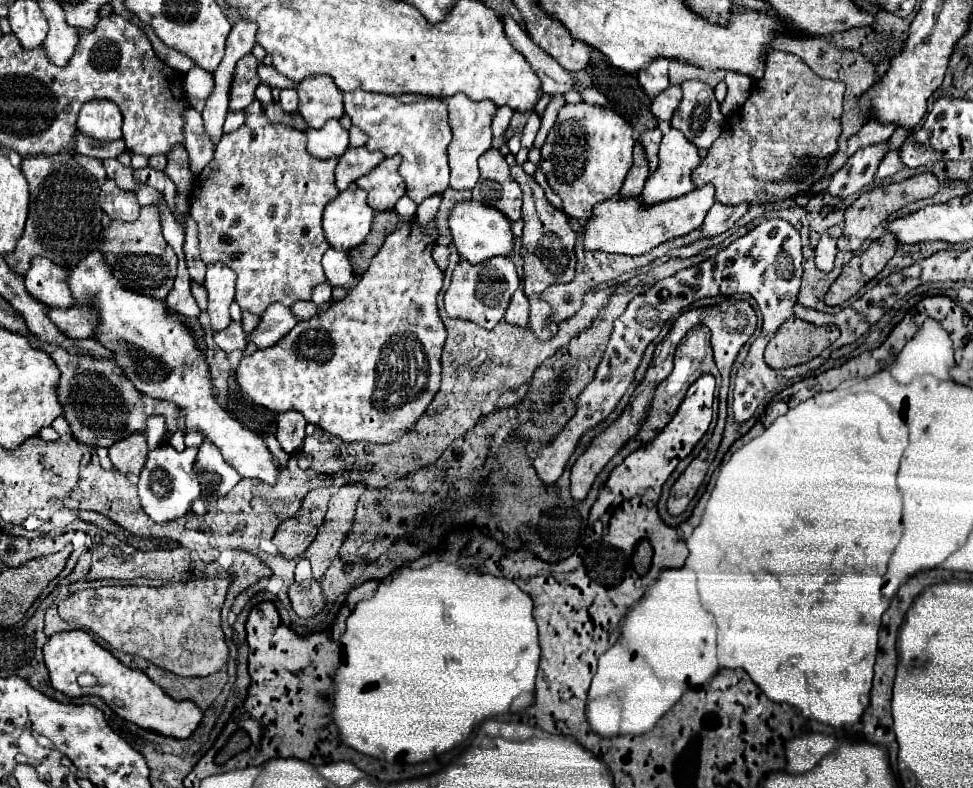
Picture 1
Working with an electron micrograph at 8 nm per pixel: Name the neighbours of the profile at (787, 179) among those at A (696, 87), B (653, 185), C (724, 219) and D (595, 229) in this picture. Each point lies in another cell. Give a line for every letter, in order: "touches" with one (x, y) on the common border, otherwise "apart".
A: touches (719, 134)
B: touches (691, 174)
C: touches (733, 204)
D: touches (712, 186)

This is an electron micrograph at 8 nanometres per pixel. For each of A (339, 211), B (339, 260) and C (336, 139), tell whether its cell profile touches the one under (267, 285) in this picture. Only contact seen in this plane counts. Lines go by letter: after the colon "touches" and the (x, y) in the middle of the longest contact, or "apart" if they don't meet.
A: touches (322, 218)
B: touches (321, 263)
C: touches (313, 155)

